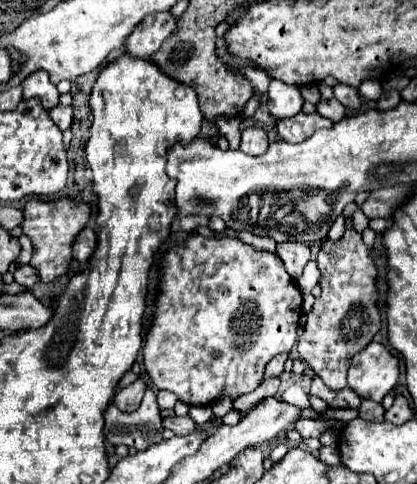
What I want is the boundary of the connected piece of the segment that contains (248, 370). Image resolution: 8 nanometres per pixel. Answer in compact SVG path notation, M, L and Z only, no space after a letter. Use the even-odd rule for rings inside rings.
M192 235L162 255L160 269L158 269L158 295L154 301L152 323L150 323L150 329L146 333L146 343L144 343L144 351L142 351L146 371L158 389L166 389L166 391L176 393L178 399L188 403L188 405L210 405L210 401L216 401L220 397L236 399L236 397L250 393L258 387L258 383L262 381L262 375L264 375L264 367L272 357L276 357L280 353L290 353L290 349L296 345L296 339L298 339L300 315L302 315L302 293L300 293L296 281L286 273L284 263L282 263L282 259L276 257L276 253L254 249L252 245L246 245L246 243L238 241L236 237L220 237L220 239L210 237L210 239L206 239L200 235Z

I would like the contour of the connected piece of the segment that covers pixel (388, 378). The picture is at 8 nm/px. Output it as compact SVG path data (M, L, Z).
M372 341L370 347L354 355L348 369L348 387L352 387L358 397L380 403L398 381L398 365L398 357L390 349L378 341Z

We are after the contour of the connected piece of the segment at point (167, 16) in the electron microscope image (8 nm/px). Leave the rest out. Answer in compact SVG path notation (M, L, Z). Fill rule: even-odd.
M170 11L146 15L146 19L142 19L142 23L138 23L138 27L126 39L126 51L134 57L150 57L154 51L158 51L164 39L172 35L176 23L178 17L174 17Z

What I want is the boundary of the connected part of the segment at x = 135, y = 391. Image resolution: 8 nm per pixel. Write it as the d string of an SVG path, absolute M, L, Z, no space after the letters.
M136 379L134 385L118 389L116 395L114 395L114 405L120 411L134 411L134 409L138 409L140 401L142 401L142 395L144 395L144 387L146 387L146 383L142 379Z

